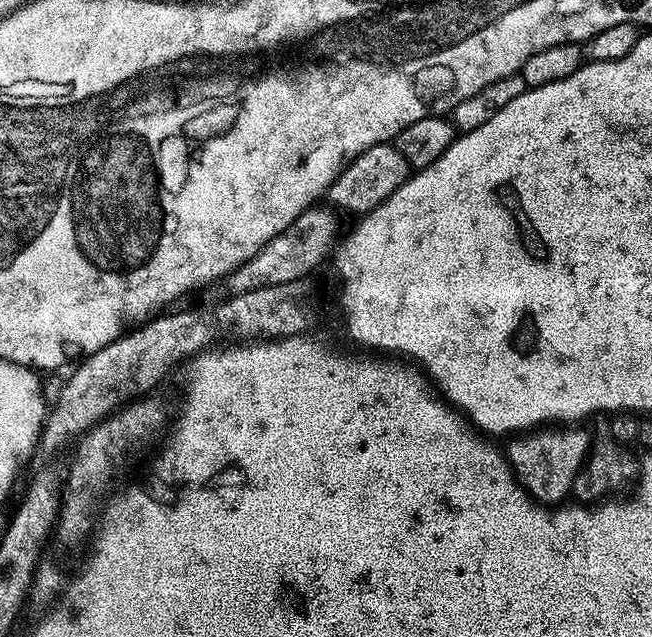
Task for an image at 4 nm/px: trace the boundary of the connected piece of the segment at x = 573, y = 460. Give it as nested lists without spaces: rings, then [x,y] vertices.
[[[544,426],[539,430],[528,430],[523,434],[516,434],[506,447],[508,463],[512,465],[512,470],[516,474],[516,479],[520,485],[528,491],[529,496],[534,500],[539,500],[541,505],[556,506],[569,499],[572,491],[572,483],[577,472],[584,467],[585,460],[588,459],[590,451],[590,436],[584,432],[579,432],[576,426]]]

